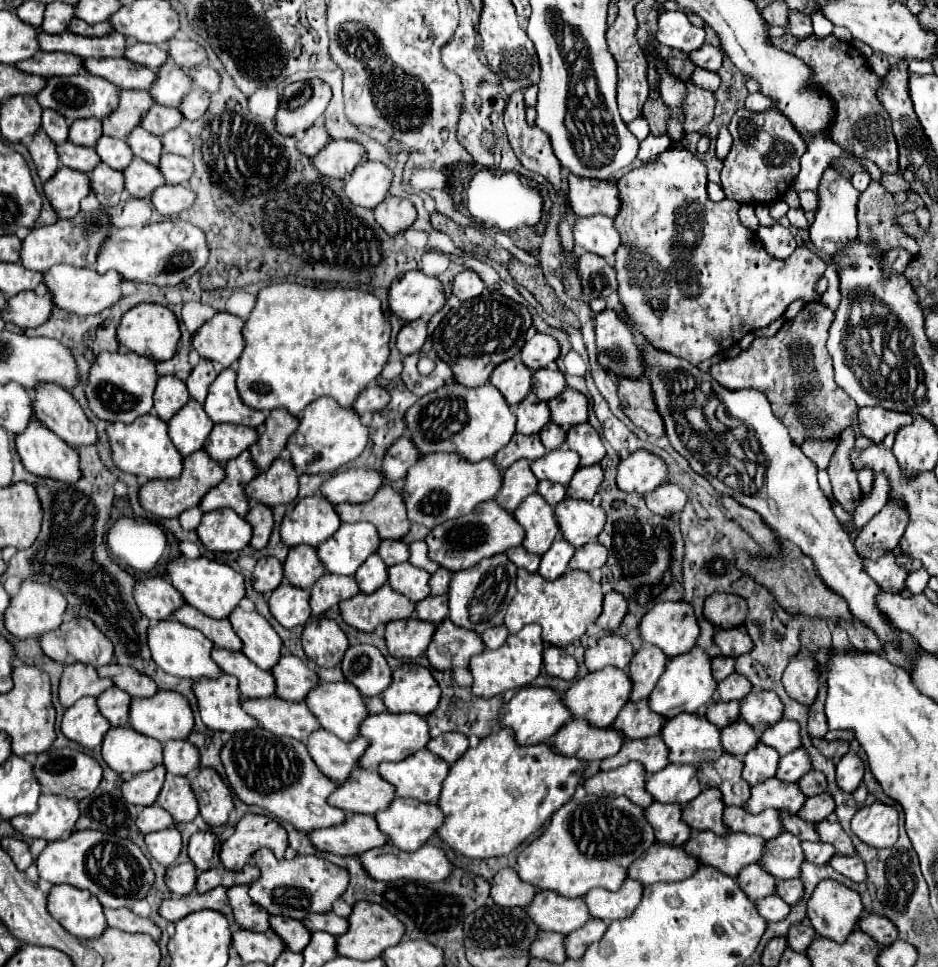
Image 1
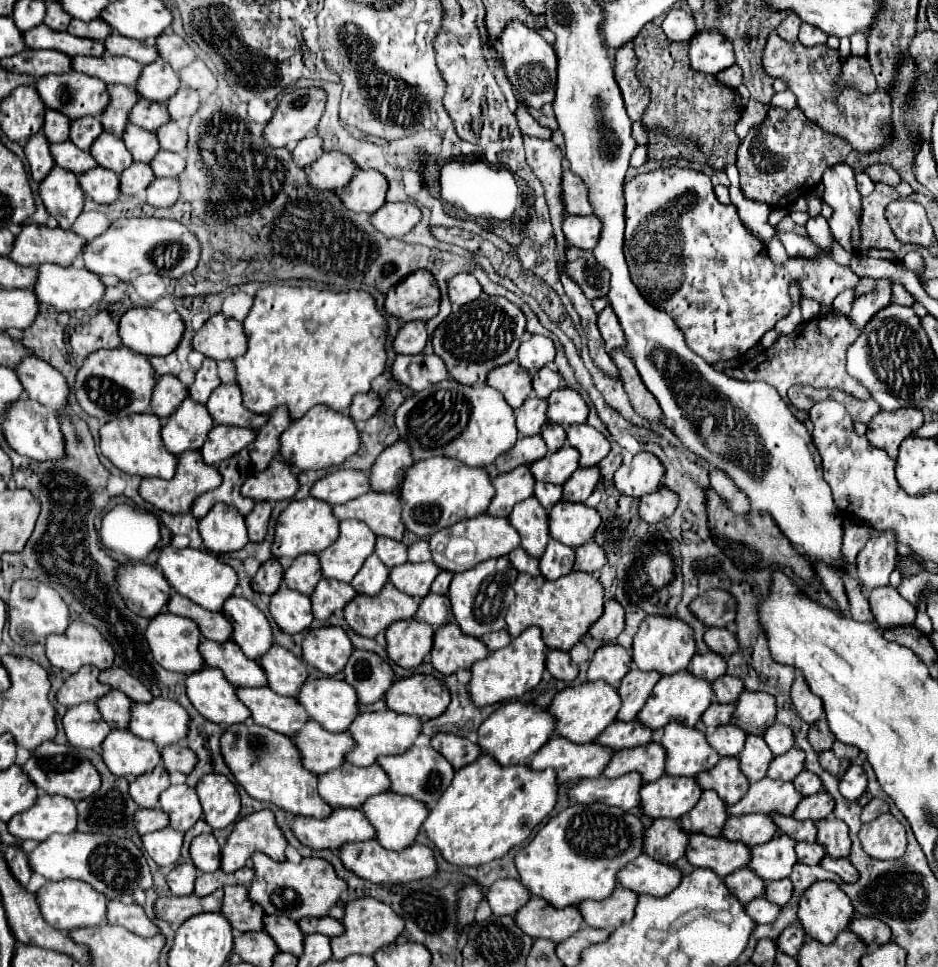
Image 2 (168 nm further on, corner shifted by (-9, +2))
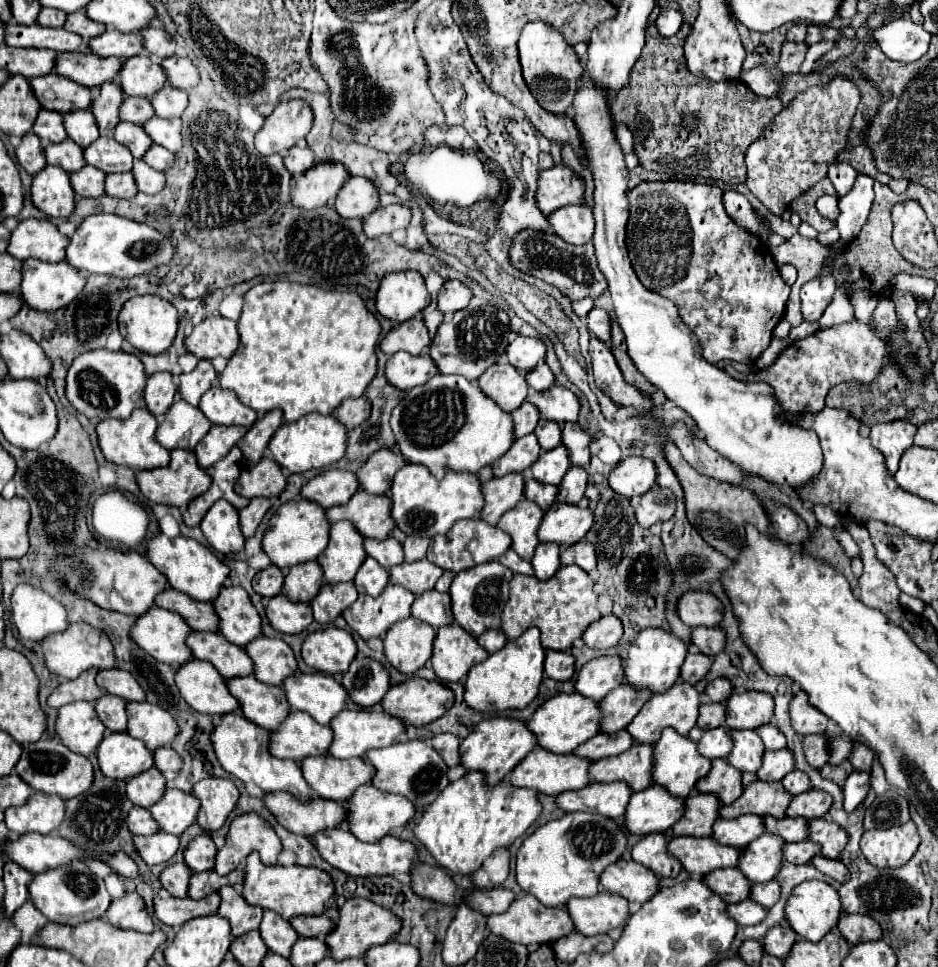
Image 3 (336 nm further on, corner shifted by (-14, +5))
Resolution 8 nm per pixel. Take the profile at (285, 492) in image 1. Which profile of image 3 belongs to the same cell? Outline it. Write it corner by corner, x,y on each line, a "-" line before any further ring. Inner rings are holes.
262,458
260,464
242,470
242,476
238,478
236,492
246,498
266,496
276,498
286,490
286,474
272,458

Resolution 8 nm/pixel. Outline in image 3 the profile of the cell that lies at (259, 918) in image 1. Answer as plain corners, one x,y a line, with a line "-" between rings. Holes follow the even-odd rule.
222,886
218,894
222,896
218,914
228,918
232,926
232,936
242,936
246,932
258,930
262,920
262,908
248,904
242,894
238,894
232,886

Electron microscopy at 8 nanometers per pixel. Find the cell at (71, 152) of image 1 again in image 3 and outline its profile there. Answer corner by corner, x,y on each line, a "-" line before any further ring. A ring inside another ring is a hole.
66,138
60,144
52,144
52,142
46,144
44,152
46,152
48,164
60,166
66,172
76,172
76,170
86,166
84,150
78,144
74,144
74,140
70,140
70,138

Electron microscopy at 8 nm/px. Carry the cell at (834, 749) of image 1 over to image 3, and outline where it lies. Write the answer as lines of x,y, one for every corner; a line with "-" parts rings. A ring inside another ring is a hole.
844,760
842,764
838,764
838,766
832,766
832,764
826,764
820,772
822,772
822,776
826,776
828,780
834,780
838,786
842,786
844,782
846,782
846,778
850,776
850,772
852,772
854,768
852,768
852,764
848,762
848,760

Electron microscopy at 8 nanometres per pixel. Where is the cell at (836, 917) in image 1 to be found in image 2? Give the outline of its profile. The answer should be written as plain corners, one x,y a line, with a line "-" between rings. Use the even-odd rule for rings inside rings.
817,881
817,883
813,883
799,899
797,917
799,917
799,923
801,923
803,931
811,939
817,939
823,945
833,943
837,933
847,929
847,925
851,921
851,915
853,915
853,907
851,907
849,897
833,881

